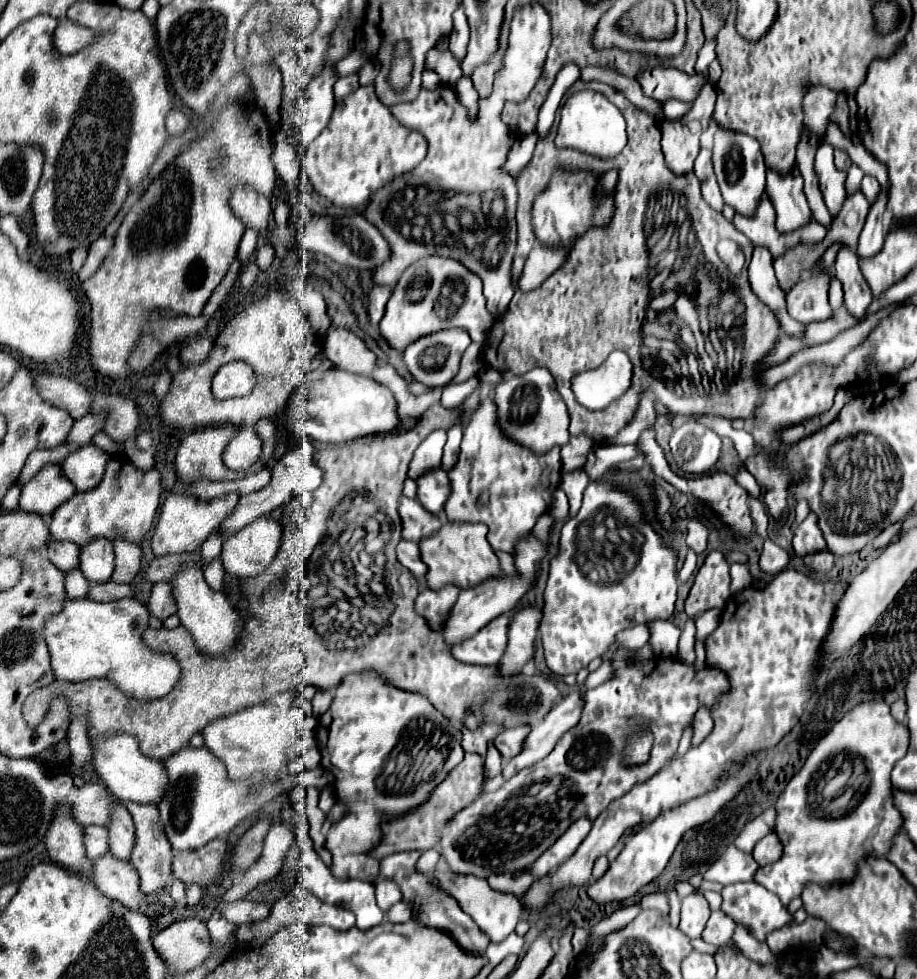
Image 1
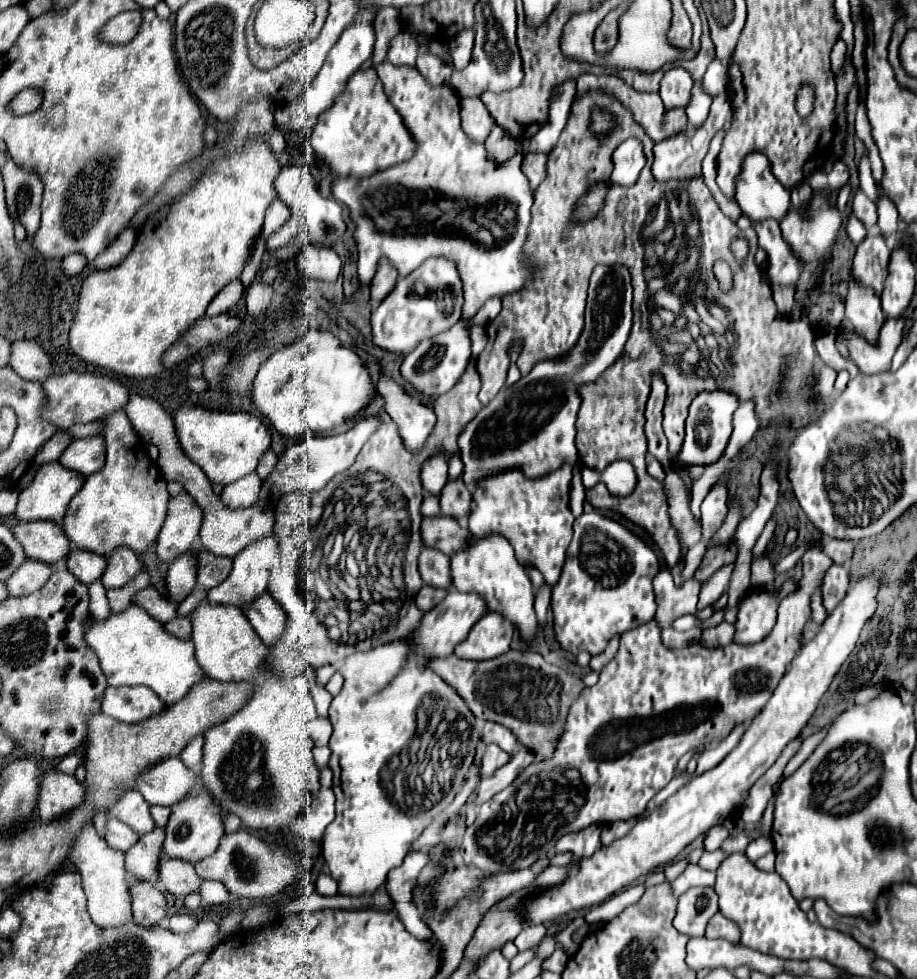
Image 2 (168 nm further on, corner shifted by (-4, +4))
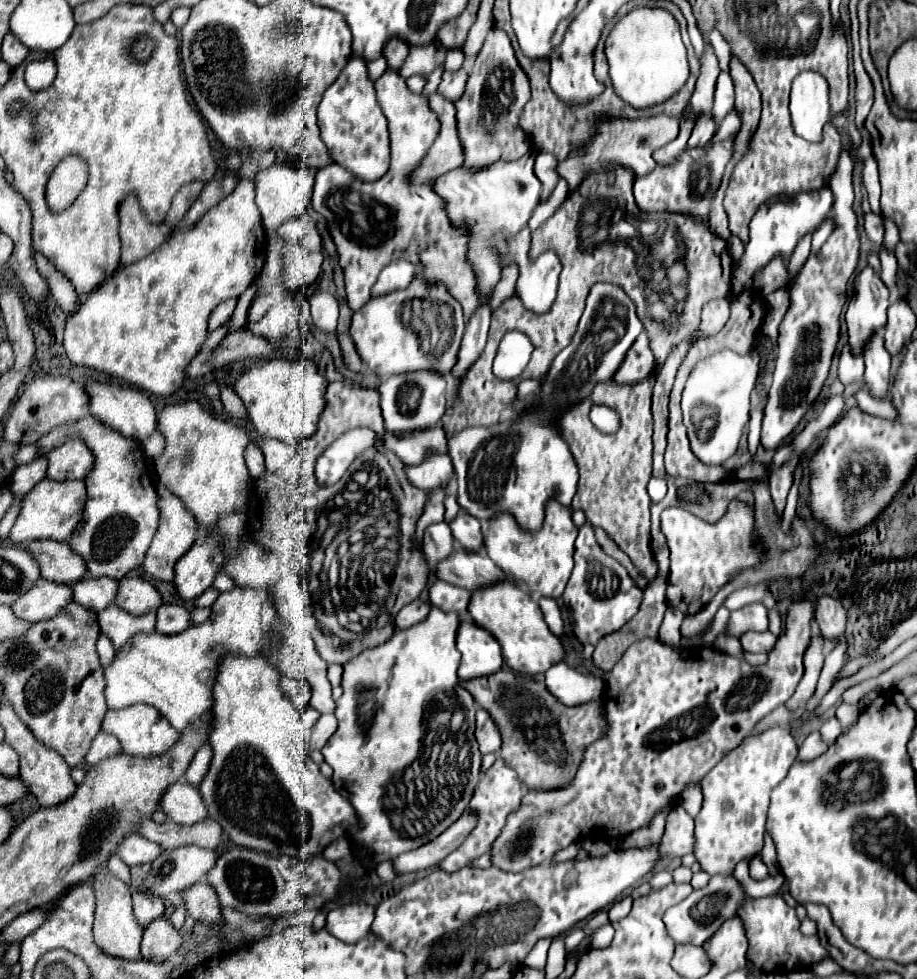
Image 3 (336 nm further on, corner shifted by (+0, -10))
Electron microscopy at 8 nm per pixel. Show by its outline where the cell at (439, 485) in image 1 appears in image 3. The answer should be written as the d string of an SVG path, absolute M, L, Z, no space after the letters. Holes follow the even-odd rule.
M461 510L449 526L451 526L453 538L457 540L457 544L461 548L465 548L467 552L483 550L483 530L481 530L481 522L477 518L473 518L465 510Z

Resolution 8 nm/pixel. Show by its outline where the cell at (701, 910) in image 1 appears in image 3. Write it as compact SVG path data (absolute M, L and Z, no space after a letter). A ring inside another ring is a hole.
M717 874L709 880L709 884L701 890L693 890L691 896L687 896L683 902L671 906L665 916L663 922L667 926L669 936L675 940L675 944L695 944L701 946L705 940L709 940L717 928L727 920L737 916L737 910L741 908L741 904L745 904L745 890L743 886L733 878L733 876L725 876L725 874Z

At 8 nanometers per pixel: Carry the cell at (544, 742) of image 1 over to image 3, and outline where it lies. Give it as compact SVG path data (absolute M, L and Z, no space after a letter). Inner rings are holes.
M469 810L457 820L457 824L453 824L449 830L445 830L441 836L437 836L437 840L405 852L401 856L397 856L393 860L393 868L397 874L409 874L409 872L419 872L419 870L427 870L431 866L435 866L439 860L443 860L443 856L447 856L449 852L453 852L453 848L457 848L467 834L473 830L473 816L469 816Z

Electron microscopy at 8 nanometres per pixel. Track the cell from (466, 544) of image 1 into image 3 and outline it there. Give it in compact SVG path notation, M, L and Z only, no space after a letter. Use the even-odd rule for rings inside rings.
M495 584L489 588L483 588L473 594L469 602L469 614L471 618L493 634L493 638L501 646L503 660L513 672L525 672L529 676L537 676L547 672L553 664L563 662L567 650L563 636L557 636L549 630L549 626L543 620L543 612L539 604L527 594L527 590L517 588L517 584Z

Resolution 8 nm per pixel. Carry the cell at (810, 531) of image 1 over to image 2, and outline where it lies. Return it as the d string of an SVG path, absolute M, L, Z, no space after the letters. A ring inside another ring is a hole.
M821 538L813 540L801 562L803 578L799 590L779 604L779 620L771 634L759 644L705 648L693 642L685 648L669 650L661 644L661 628L655 620L625 632L615 658L601 670L599 682L591 688L585 686L573 702L565 722L565 732L559 738L555 752L549 758L529 764L505 790L479 806L477 818L467 826L459 846L463 862L467 866L477 866L487 874L517 872L549 854L557 840L569 832L581 830L589 824L637 818L645 810L647 802L671 782L677 762L685 752L695 750L701 744L709 746L715 740L723 740L737 724L751 720L767 704L783 678L787 664L803 646L803 628L811 618L809 598L813 590L821 586L825 570L833 564L833 560L823 552Z

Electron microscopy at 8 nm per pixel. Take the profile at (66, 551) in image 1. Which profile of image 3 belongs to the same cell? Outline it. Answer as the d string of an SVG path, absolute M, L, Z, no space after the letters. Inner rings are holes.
M85 578L73 586L73 600L81 604L83 608L89 608L91 612L101 612L101 608L107 608L115 604L119 582L109 578Z

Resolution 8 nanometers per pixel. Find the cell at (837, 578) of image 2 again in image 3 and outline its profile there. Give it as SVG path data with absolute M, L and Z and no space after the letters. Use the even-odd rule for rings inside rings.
M821 596L815 618L817 618L817 624L821 628L821 636L825 640L845 638L847 616L845 616L845 608L841 606L839 600L835 600L831 596Z

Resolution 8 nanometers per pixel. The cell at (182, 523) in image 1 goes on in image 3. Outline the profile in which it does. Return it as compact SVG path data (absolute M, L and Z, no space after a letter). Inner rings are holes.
M157 488L157 506L161 512L159 518L159 528L157 534L151 542L151 548L147 550L147 556L143 560L143 570L163 582L173 582L173 566L175 562L185 554L185 550L189 550L189 546L195 542L195 518L193 514L181 504L181 500L177 500L177 496L173 496L167 488Z

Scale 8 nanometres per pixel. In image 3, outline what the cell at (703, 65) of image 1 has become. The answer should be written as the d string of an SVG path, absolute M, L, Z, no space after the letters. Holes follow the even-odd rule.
M703 116L695 122L695 128L689 136L689 142L687 142L687 148L699 148L699 146L705 146L709 144L709 140L713 138L713 132L717 130L717 122L711 118L711 116Z

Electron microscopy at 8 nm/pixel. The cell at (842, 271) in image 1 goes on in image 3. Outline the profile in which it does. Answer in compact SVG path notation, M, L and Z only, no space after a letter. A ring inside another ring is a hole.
M875 334L865 346L865 388L877 400L889 400L891 356L883 346L883 336Z

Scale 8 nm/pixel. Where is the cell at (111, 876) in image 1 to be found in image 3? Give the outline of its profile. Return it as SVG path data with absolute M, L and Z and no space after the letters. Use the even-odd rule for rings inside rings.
M165 918L151 922L143 932L141 956L153 962L165 962L171 958L181 946L181 934L173 928L173 924Z

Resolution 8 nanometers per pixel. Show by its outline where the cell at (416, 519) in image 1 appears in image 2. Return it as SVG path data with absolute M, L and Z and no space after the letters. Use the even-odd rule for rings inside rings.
M439 514L421 520L421 538L425 546L441 550L443 554L453 554L465 546L469 532L455 518Z

